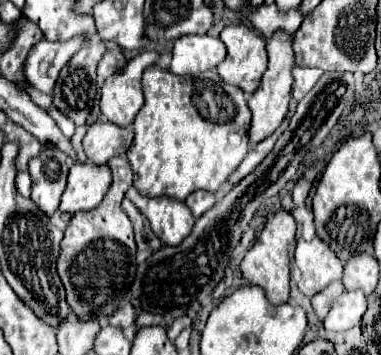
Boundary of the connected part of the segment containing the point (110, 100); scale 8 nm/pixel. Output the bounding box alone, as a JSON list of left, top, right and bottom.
[100,50,160,126]

